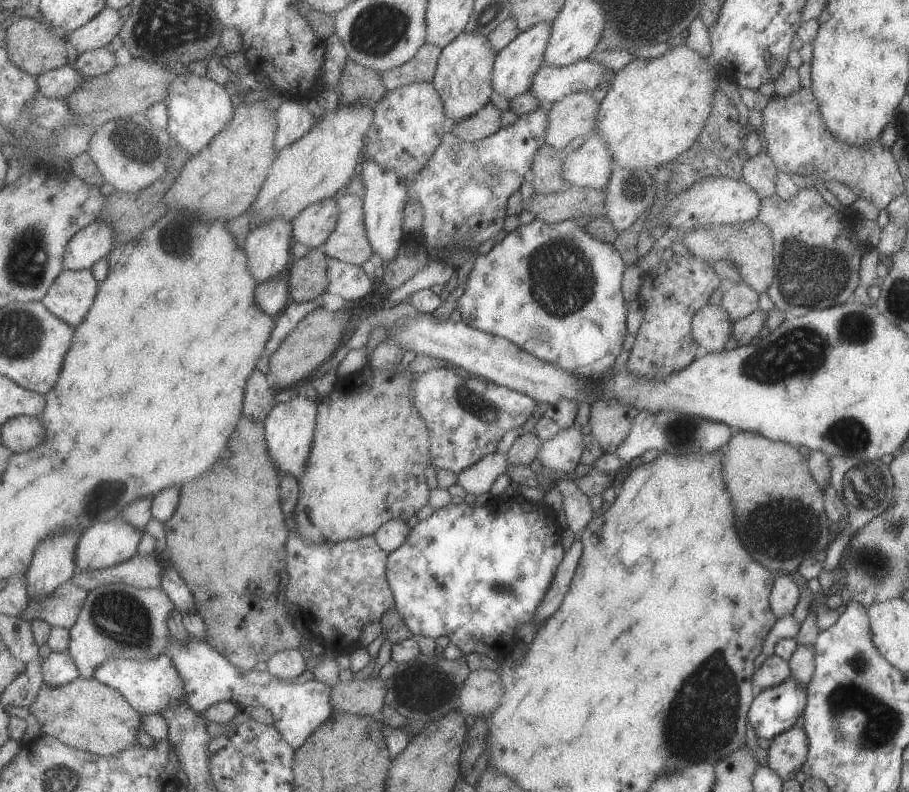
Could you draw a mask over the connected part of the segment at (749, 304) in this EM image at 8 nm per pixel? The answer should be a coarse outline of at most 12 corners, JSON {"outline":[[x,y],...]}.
{"outline":[[742,280],[724,284],[721,308],[732,322],[759,308]]}

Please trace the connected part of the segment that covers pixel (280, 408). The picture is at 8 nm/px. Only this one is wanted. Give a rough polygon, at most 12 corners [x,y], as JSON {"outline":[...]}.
{"outline":[[300,393],[266,420],[271,456],[302,476],[315,444],[319,400]]}

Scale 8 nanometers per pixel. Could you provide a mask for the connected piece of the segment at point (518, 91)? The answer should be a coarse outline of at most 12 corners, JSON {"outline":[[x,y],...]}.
{"outline":[[541,23],[498,53],[493,86],[510,102],[546,66],[553,24]]}

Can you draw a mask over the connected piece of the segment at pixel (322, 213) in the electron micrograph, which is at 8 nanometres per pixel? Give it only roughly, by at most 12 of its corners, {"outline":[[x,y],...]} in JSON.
{"outline":[[338,196],[310,206],[293,221],[294,242],[311,250],[334,235]]}

